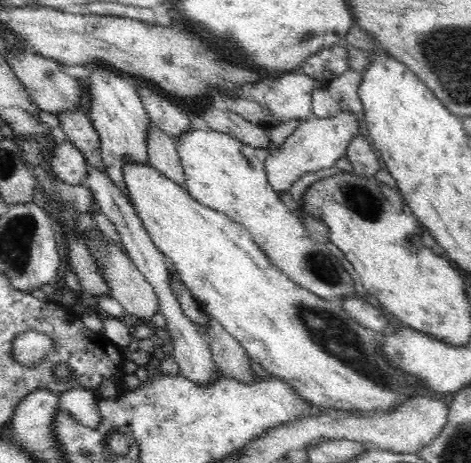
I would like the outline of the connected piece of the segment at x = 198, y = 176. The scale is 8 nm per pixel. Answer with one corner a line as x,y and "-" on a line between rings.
302,118
293,120
285,124
279,124
279,127
269,129
270,144
264,148
251,147
251,145
247,145
227,135
227,133
214,130
187,129
176,139
178,154
185,172
184,187
199,203
229,216
231,220
245,227
253,236
255,243
259,245
259,248
267,254
271,263
279,267
296,284
325,300
332,297
341,299
354,293
353,285
356,276
349,274
343,268
340,259
327,249
326,244
314,240
309,235
299,215
289,210
277,195
278,193
275,193
275,190
269,185
266,169
264,168
265,159
267,159
270,150
278,148
303,121

